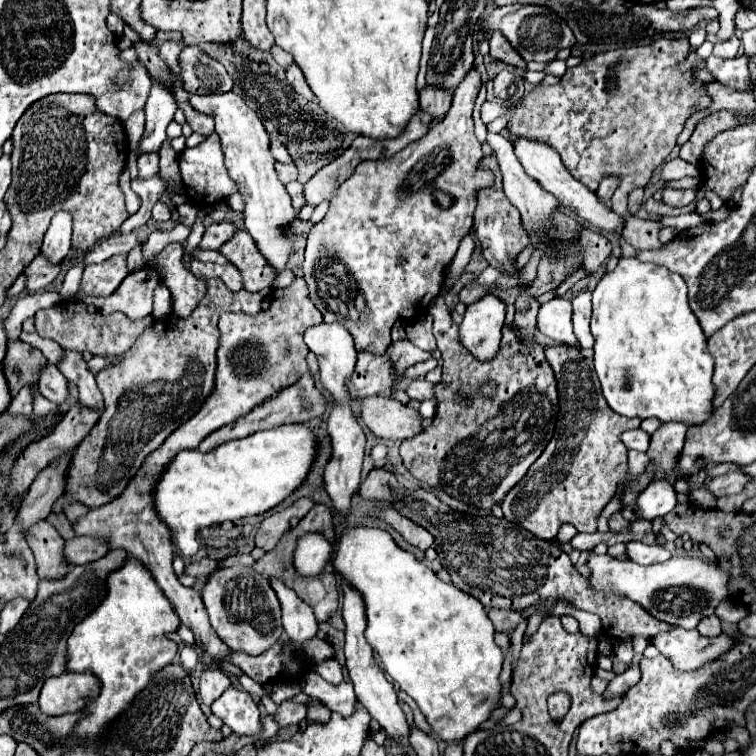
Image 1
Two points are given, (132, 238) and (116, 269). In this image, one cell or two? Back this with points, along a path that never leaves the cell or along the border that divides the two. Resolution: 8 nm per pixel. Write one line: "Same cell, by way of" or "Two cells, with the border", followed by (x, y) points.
Two cells, with the border (85, 266), (103, 263), (104, 261), (106, 261), (106, 259), (115, 258), (116, 255), (127, 254)

